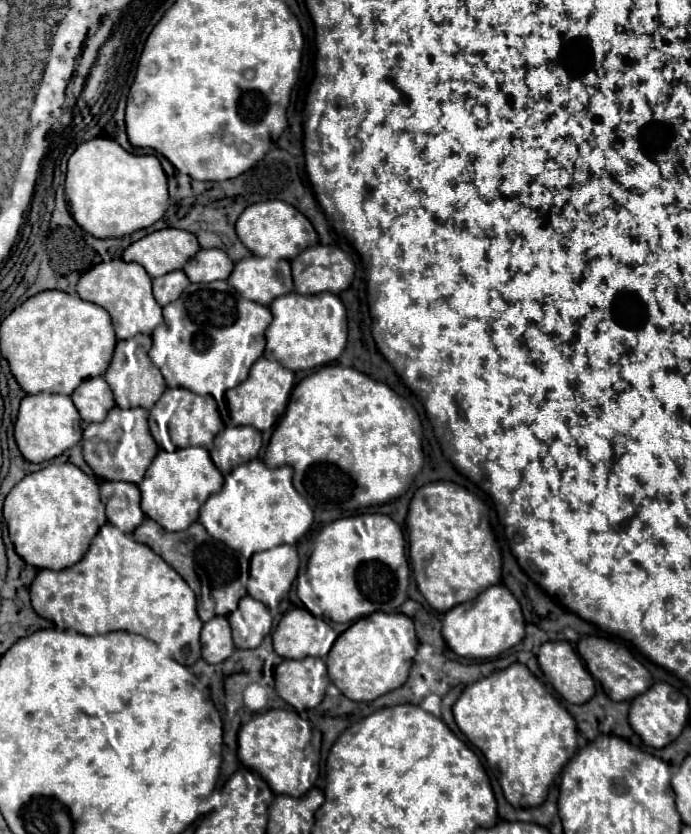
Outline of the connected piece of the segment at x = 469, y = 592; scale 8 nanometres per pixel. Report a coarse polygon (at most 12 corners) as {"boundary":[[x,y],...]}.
{"boundary":[[419,487],[407,533],[417,587],[445,613],[501,581],[489,507]]}

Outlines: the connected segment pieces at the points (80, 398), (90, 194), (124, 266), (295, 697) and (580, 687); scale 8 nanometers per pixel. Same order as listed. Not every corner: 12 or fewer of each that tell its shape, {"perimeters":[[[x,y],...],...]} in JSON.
{"perimeters":[[[103,377],[85,379],[71,395],[85,423],[115,407]],[[81,143],[67,163],[73,219],[99,239],[157,223],[155,155]],[[99,263],[77,295],[103,307],[117,339],[163,323],[139,263]],[[285,659],[275,691],[295,711],[317,707],[329,675],[323,659]],[[567,641],[537,653],[547,681],[569,703],[587,703],[595,681]]]}

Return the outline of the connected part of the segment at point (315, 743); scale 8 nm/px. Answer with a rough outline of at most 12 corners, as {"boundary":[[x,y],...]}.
{"boundary":[[269,709],[238,732],[238,758],[273,793],[319,776],[321,733]]}

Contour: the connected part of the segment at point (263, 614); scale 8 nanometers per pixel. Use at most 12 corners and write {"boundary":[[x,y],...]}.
{"boundary":[[245,595],[228,617],[239,649],[271,634],[269,609]]}

